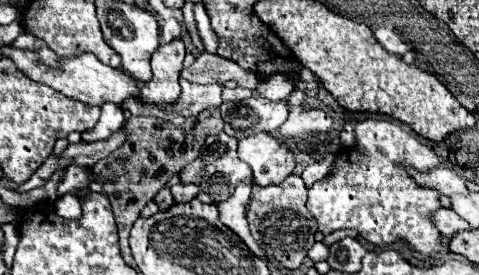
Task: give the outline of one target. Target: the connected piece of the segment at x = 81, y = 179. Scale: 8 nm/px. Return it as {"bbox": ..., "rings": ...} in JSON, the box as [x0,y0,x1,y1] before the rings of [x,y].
{"bbox":[58,166,98,196],"rings":[[[68,166],[62,174],[62,178],[58,180],[58,196],[64,196],[68,192],[78,192],[82,188],[88,188],[90,180],[98,180],[94,176],[88,176],[84,172],[84,168],[78,168],[78,166]]]}

